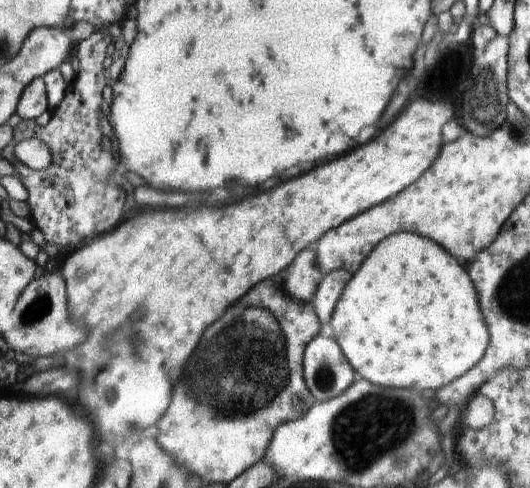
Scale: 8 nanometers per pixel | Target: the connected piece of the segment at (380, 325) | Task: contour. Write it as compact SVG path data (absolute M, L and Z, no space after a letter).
M412 232L393 233L373 248L359 270L352 274L342 290L332 317L331 328L341 352L357 377L391 388L421 392L437 390L469 372L483 358L489 344L489 332L481 314L478 292L469 273L434 240Z

